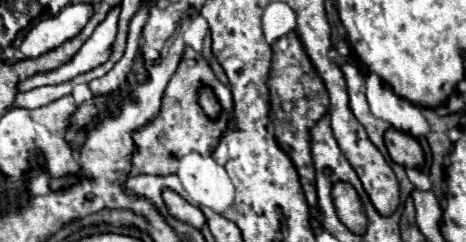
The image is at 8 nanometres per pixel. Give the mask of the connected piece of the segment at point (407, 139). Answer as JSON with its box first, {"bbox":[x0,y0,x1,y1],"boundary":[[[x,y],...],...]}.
{"bbox":[384,128,424,168],"boundary":[[[390,128],[386,132],[384,140],[386,140],[386,148],[390,152],[390,158],[396,164],[400,164],[404,168],[422,168],[424,166],[424,152],[412,136]]]}

